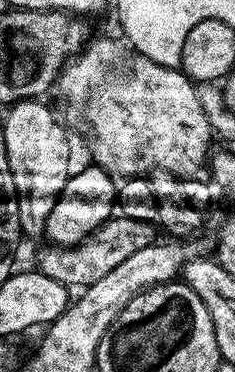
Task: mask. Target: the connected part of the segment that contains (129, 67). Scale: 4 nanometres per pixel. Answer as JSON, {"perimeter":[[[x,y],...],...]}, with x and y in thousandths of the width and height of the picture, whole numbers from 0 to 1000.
{"perimeter":[[[391,105],[251,191],[243,247],[268,255],[306,317],[340,323],[387,363],[383,427],[489,478],[626,473],[664,457],[728,462],[766,478],[843,476],[885,449],[906,409],[906,358],[860,301],[843,234],[762,183],[685,177],[506,108]]]}

